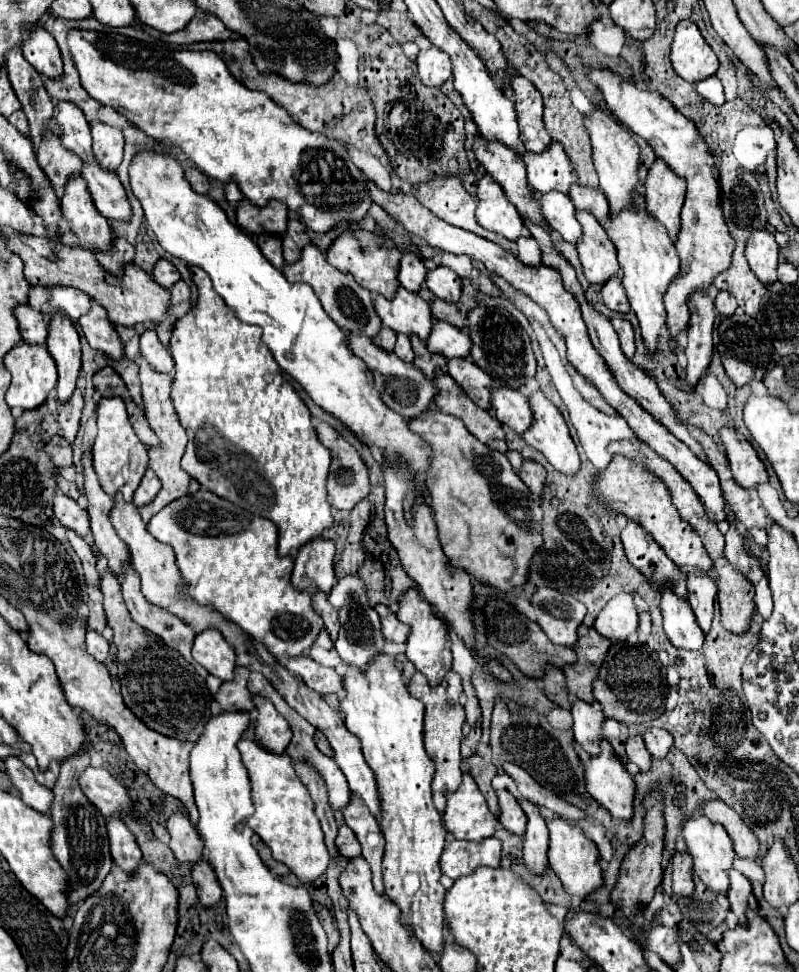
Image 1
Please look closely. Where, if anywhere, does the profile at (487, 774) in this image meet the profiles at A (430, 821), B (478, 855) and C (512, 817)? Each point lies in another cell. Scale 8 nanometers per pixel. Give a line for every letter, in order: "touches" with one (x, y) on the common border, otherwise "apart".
A: apart
B: apart
C: touches (498, 803)

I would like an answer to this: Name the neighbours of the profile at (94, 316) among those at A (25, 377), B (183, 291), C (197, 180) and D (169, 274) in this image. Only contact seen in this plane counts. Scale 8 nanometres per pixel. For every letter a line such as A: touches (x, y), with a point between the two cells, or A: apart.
A: apart
B: apart
C: apart
D: apart

